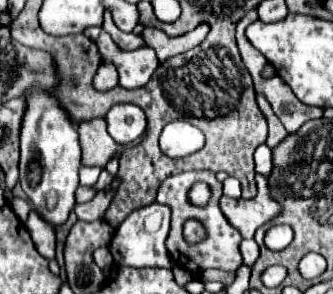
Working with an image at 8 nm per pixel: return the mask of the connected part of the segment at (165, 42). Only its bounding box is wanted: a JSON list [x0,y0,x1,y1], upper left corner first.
[143,24,209,62]

